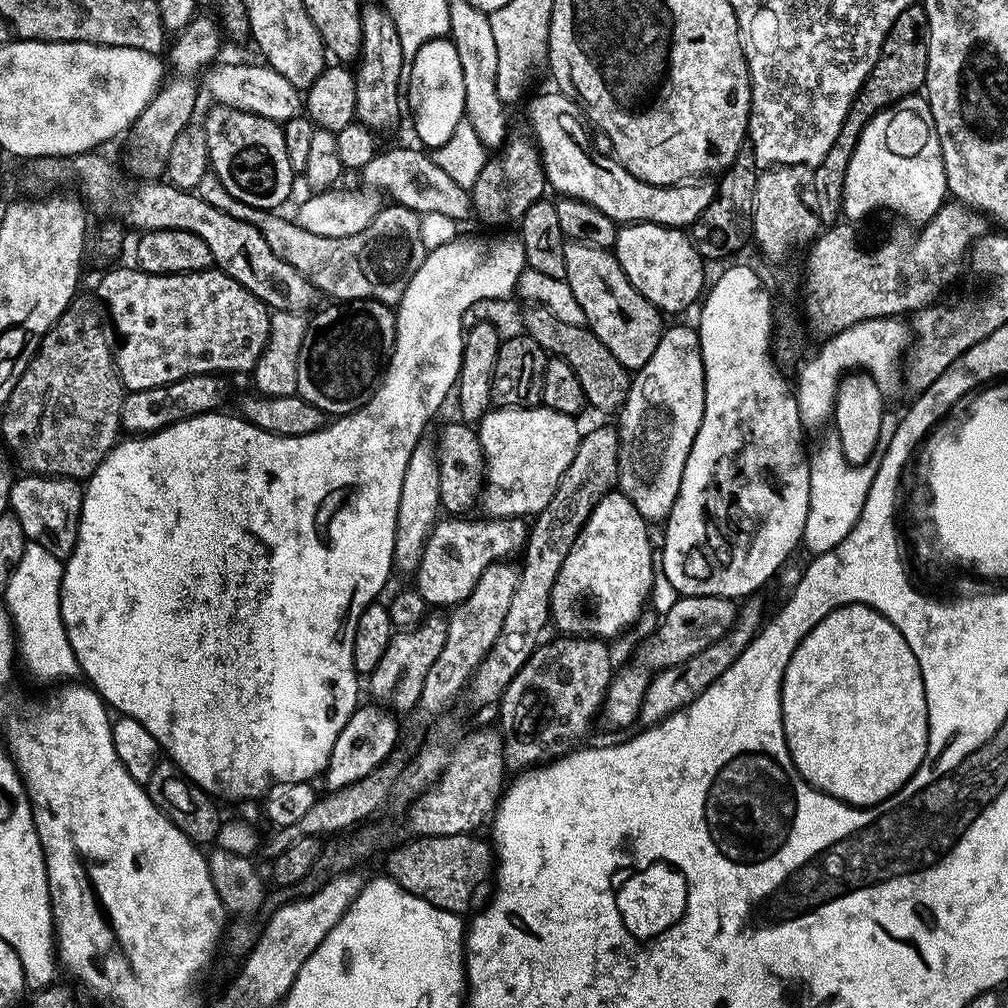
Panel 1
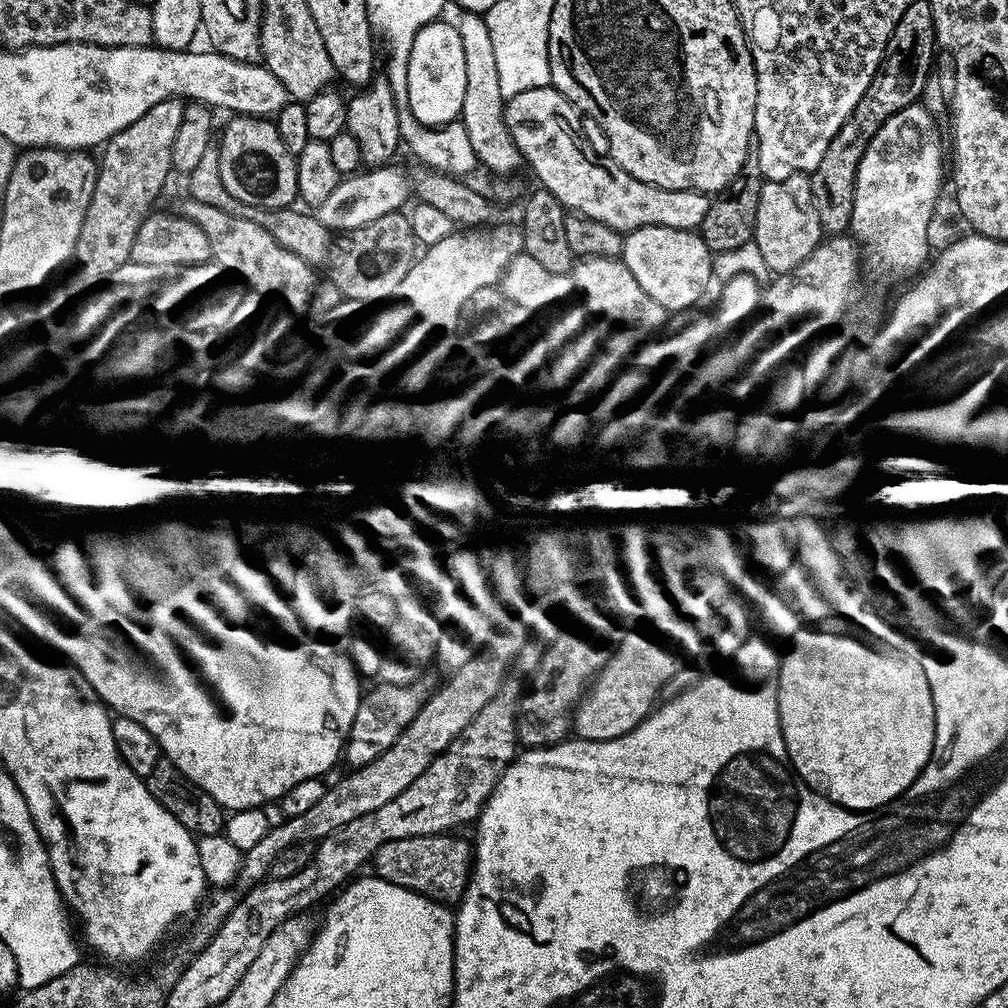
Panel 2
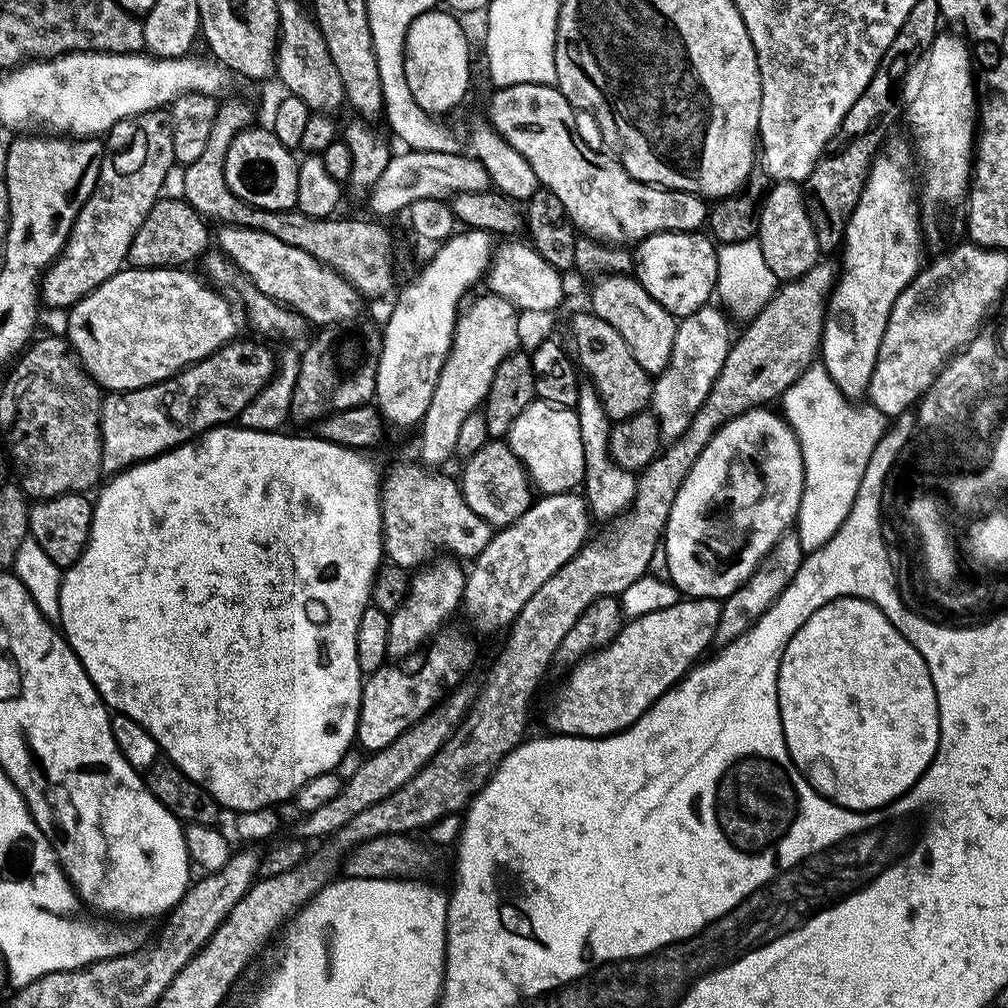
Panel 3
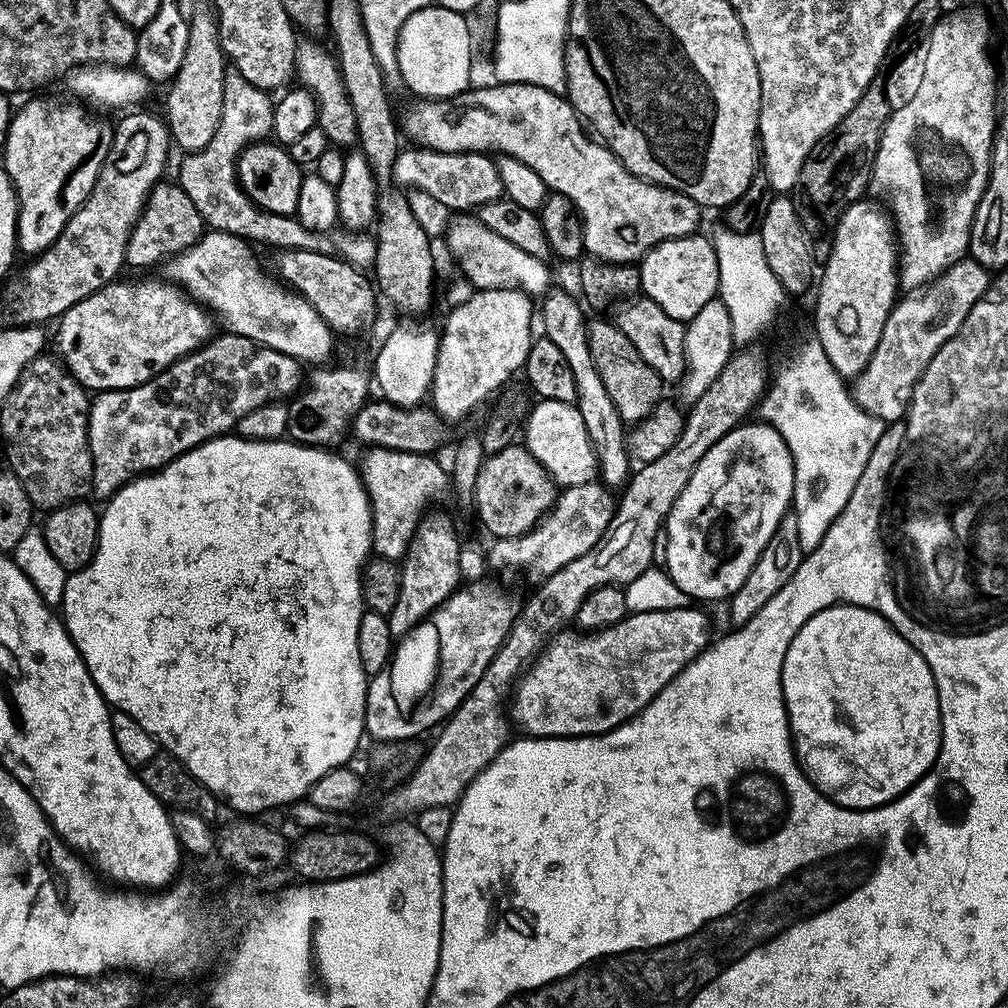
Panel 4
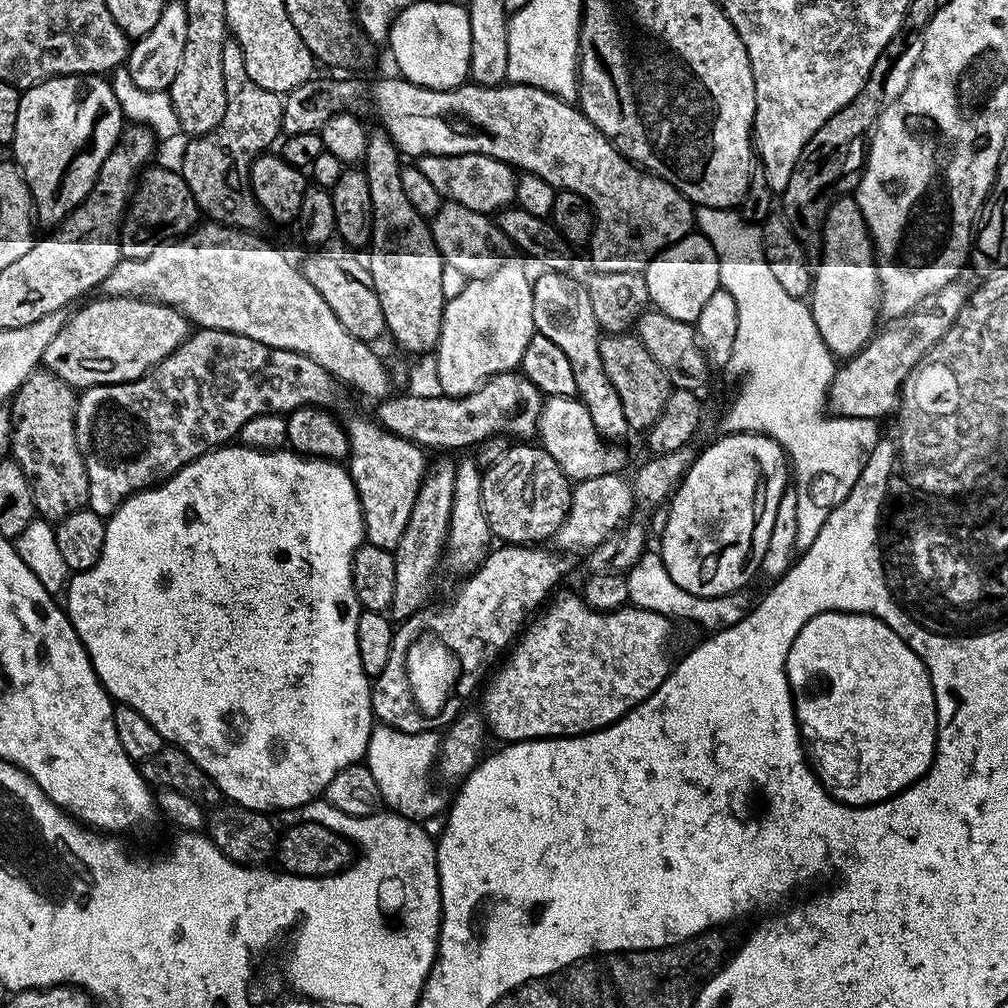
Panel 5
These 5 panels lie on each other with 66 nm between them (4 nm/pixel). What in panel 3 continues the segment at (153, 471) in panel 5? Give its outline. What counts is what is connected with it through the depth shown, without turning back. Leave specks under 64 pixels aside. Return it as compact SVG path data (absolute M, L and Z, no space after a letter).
M236 338L222 345L215 353L174 373L172 377L129 392L113 392L103 397L101 406L101 466L108 474L123 472L144 460L153 460L171 448L178 448L188 440L218 428L222 424L232 424L242 410L251 402L274 375L274 352L255 344L252 340Z

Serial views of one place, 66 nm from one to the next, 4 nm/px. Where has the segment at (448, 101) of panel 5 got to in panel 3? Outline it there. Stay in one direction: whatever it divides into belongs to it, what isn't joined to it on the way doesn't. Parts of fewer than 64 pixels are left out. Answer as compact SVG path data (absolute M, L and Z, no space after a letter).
M515 84L493 91L492 101L488 104L487 123L491 124L534 170L539 187L549 188L558 197L558 202L566 206L566 214L573 225L583 235L601 240L613 246L635 246L647 236L659 232L695 232L705 227L709 205L704 197L689 192L679 192L673 188L659 188L657 184L638 182L607 151L595 152L580 137L576 129L577 109L569 104L559 88L551 84Z

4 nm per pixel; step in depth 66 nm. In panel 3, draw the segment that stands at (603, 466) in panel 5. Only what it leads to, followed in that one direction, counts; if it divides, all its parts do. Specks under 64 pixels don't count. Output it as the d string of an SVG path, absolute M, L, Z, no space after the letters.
M535 399L514 418L506 443L524 463L528 479L541 493L570 492L581 487L584 478L584 451L575 408L558 408Z

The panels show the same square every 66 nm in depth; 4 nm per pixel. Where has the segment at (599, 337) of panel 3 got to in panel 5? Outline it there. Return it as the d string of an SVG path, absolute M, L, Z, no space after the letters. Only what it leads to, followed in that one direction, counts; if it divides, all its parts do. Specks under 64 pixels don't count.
M625 334L614 336L601 335L600 353L602 366L606 370L606 378L610 378L610 386L618 392L618 399L622 402L622 414L626 414L626 422L633 433L643 433L654 426L666 406L672 393L672 383L666 378L662 366L650 358L646 346L640 344L635 335Z

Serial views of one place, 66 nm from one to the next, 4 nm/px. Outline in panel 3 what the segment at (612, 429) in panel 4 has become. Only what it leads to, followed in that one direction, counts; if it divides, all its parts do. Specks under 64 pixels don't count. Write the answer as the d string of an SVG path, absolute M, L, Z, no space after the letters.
M581 383L578 402L575 406L576 417L578 418L578 430L580 431L580 441L584 451L584 478L582 481L583 491L589 509L600 516L615 518L631 504L636 497L637 473L629 472L627 468L618 466L608 453L608 439L612 433L612 424L609 421L606 410L600 401L600 395L591 383Z

